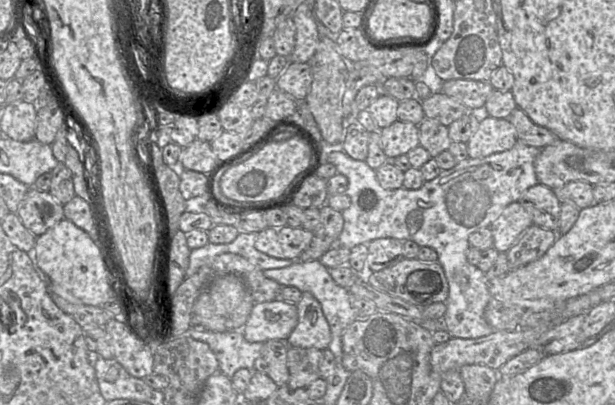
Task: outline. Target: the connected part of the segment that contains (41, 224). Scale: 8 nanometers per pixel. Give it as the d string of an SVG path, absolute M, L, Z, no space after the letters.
M29 188L16 214L36 237L44 234L64 218L63 205L48 191Z

